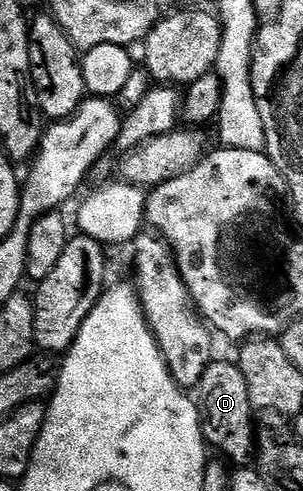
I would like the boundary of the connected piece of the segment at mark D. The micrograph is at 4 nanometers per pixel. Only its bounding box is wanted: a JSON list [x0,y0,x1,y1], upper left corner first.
[196,361,256,464]

